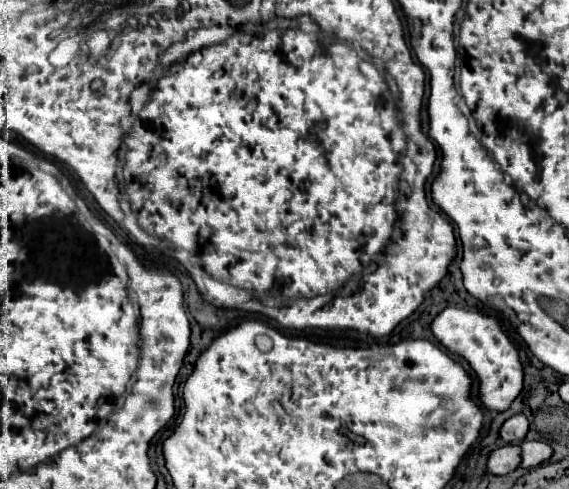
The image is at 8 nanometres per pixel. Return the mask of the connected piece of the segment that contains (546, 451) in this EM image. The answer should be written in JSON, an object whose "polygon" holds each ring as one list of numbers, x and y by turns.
{"polygon":[[521,441,521,465,523,469,537,467,545,463,553,453,553,447,549,443,541,441]]}

